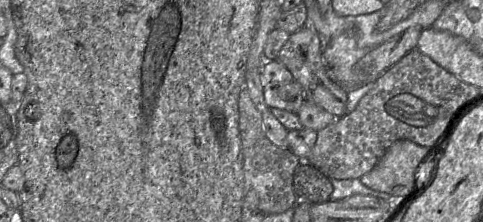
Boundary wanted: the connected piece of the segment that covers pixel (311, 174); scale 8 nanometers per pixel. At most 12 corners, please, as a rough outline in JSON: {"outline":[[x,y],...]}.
{"outline":[[307,161],[294,172],[299,200],[331,199],[331,179]]}

